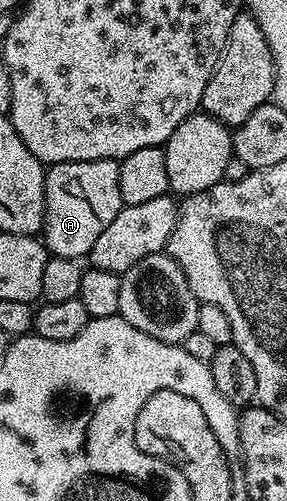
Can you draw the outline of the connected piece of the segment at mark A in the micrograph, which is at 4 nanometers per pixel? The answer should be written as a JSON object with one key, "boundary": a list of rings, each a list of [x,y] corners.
{"boundary":[[[112,158],[90,162],[58,162],[45,172],[45,225],[43,241],[55,258],[84,259],[95,240],[122,208],[119,165]]]}

